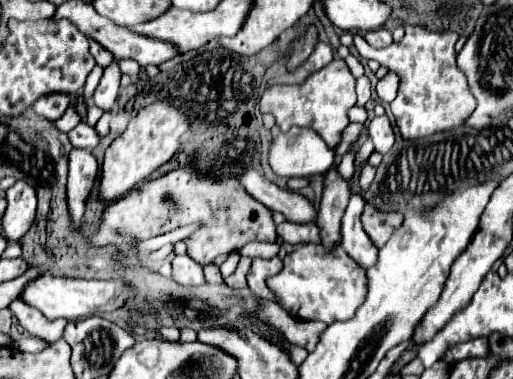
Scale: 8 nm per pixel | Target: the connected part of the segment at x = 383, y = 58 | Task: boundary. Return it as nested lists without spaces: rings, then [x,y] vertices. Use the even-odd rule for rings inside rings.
[[[407,25],[405,37],[399,43],[391,43],[389,49],[373,49],[361,35],[355,35],[355,47],[363,59],[375,59],[401,77],[399,95],[391,103],[391,111],[405,139],[455,129],[475,111],[475,97],[455,63],[457,39],[459,35],[455,31],[429,31],[425,27]]]

